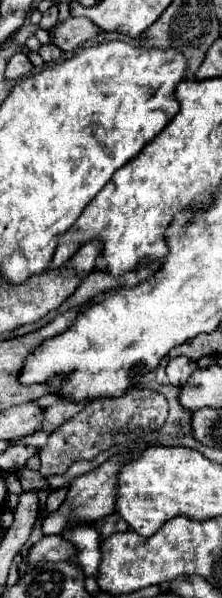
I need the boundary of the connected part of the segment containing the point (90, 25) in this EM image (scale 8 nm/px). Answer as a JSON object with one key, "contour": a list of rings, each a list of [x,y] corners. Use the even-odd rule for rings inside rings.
{"contour":[[[68,18],[68,20],[56,24],[54,44],[58,48],[62,48],[64,52],[72,52],[72,50],[78,50],[80,44],[94,40],[96,36],[100,36],[100,28],[92,20]]]}

